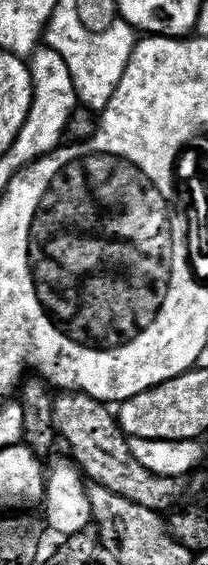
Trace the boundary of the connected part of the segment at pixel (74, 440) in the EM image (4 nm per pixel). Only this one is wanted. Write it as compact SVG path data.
M63 392L54 399L54 414L58 437L67 441L75 466L92 483L103 485L117 496L158 512L170 511L171 501L182 500L183 482L180 479L151 474L137 462L130 450L128 437L119 427L119 419L108 403L93 400L93 396L88 394Z

